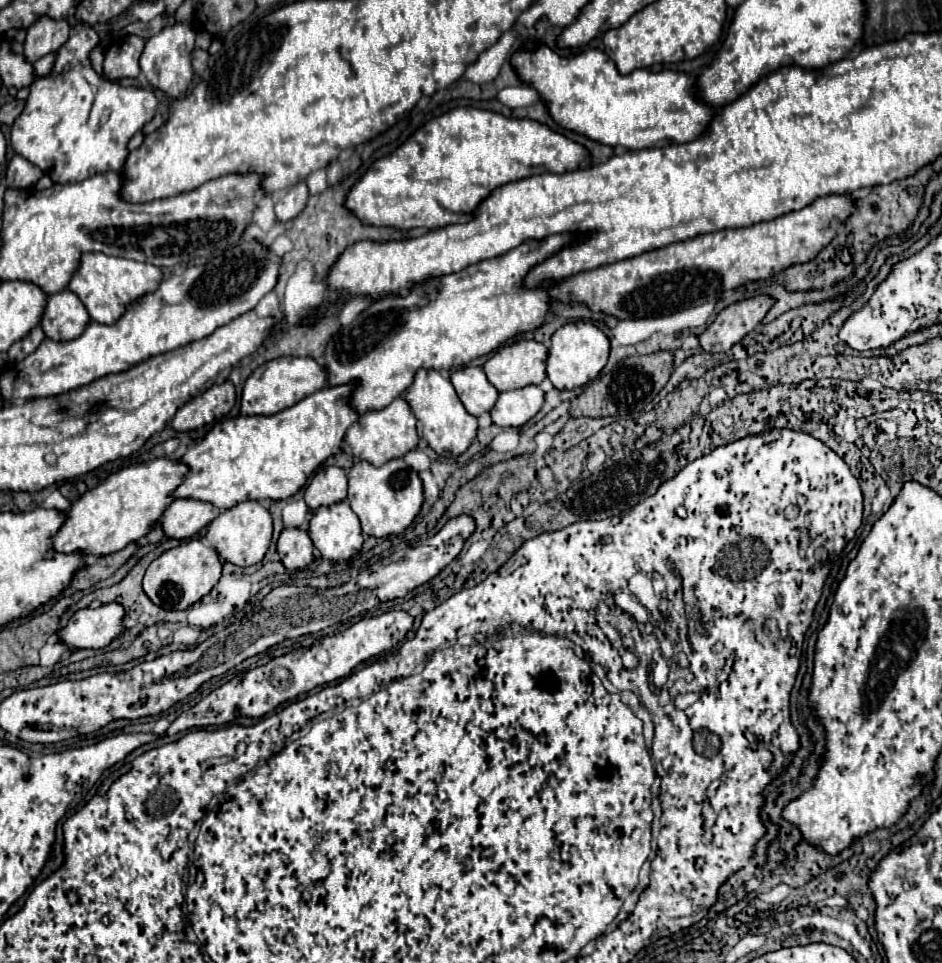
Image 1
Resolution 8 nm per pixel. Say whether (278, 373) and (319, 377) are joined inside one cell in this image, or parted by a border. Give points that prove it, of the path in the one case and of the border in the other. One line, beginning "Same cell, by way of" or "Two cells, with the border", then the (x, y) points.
Same cell, by way of (276, 377), (295, 385)

